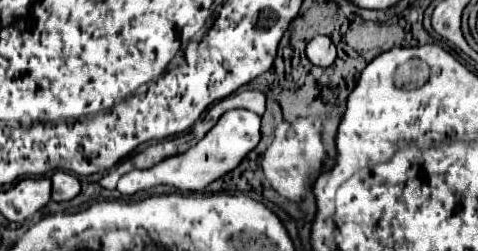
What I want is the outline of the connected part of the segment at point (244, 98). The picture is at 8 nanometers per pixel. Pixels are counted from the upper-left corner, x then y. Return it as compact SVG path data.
M237 91L219 103L213 105L213 109L219 109L217 117L221 117L229 109L247 109L257 115L265 113L265 95L261 91Z

